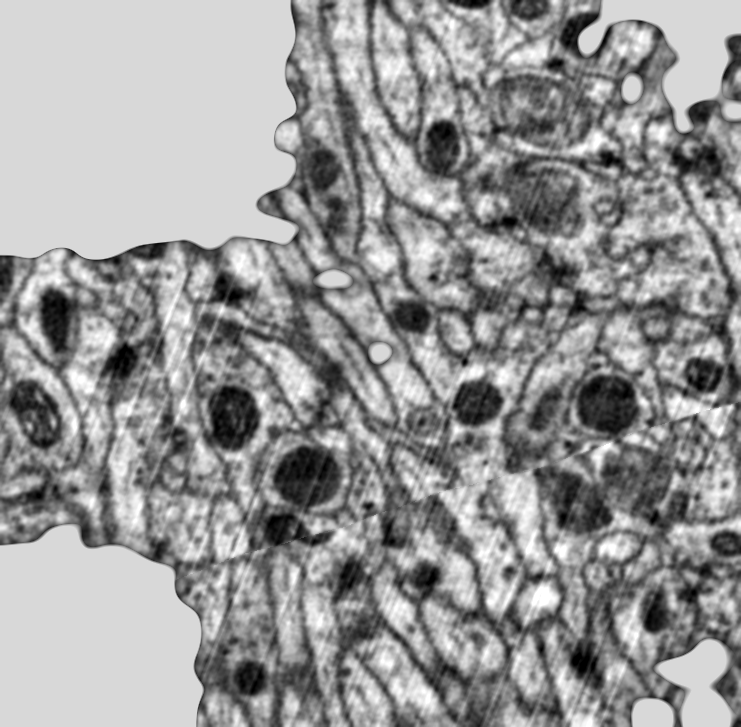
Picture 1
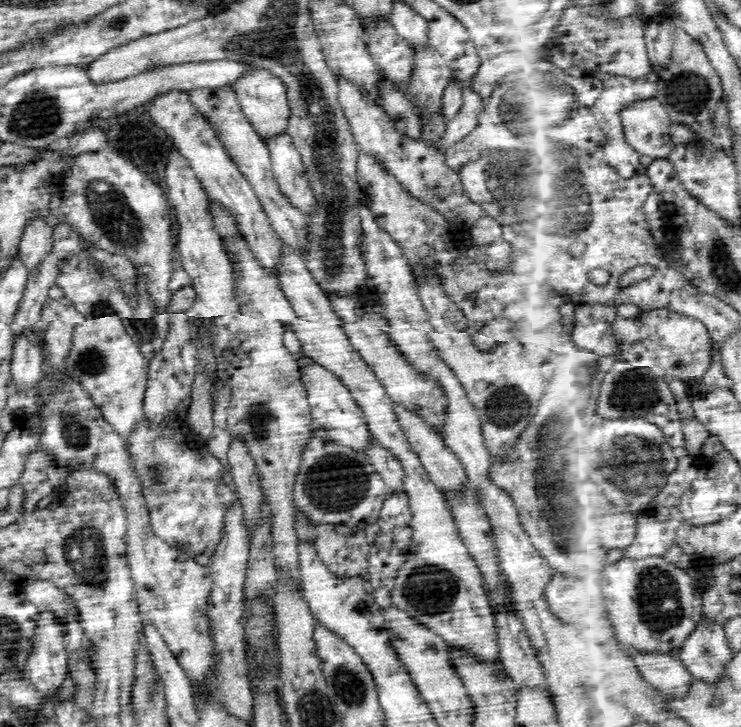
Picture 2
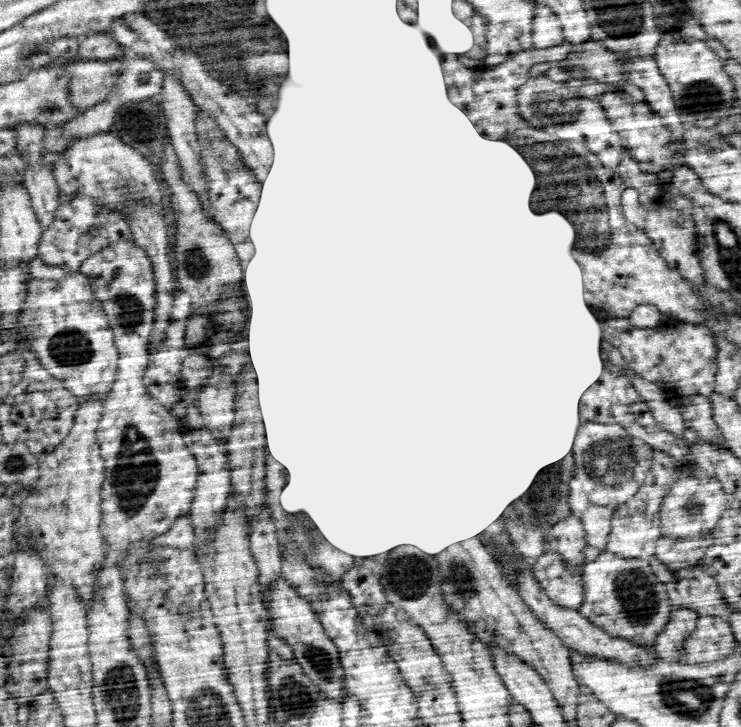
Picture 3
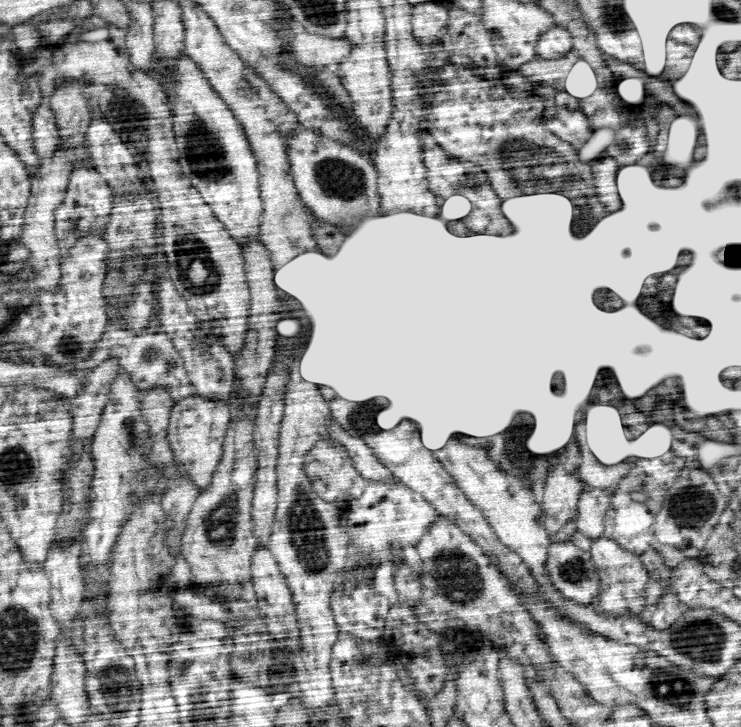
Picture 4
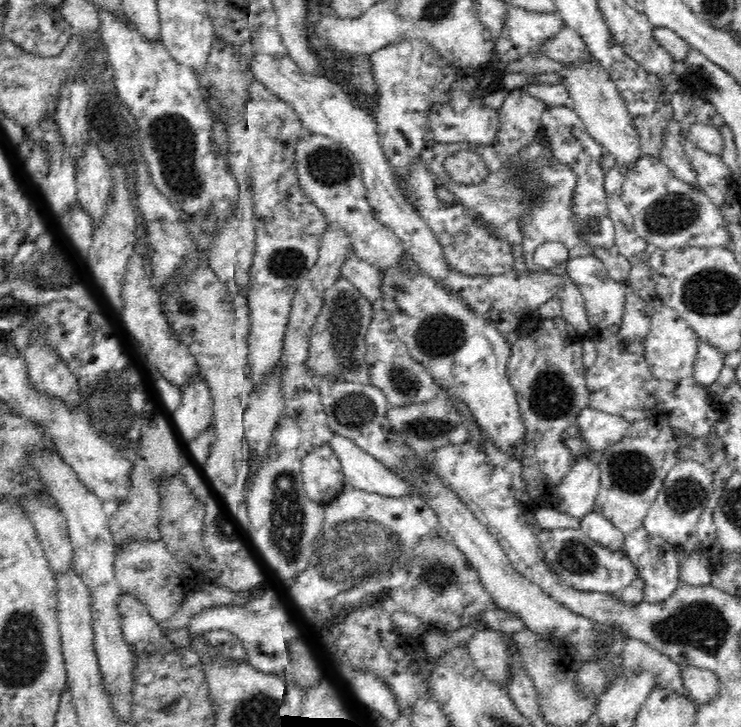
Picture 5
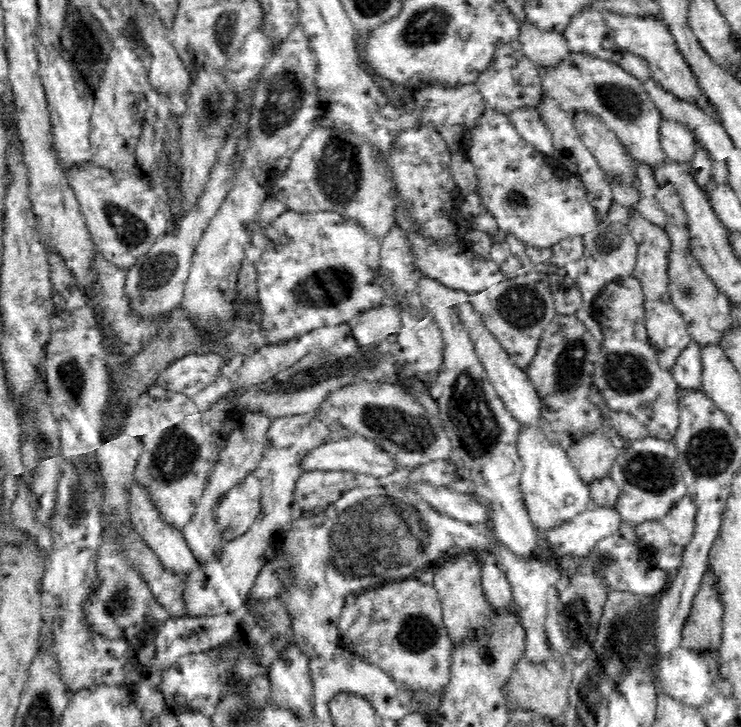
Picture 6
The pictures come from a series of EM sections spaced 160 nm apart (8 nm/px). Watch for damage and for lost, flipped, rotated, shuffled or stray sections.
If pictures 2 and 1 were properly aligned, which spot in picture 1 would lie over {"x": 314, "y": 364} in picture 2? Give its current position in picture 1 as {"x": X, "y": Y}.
{"x": 283, "y": 358}

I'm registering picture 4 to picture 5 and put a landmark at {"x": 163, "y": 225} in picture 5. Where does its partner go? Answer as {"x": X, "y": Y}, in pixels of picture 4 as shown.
{"x": 180, "y": 201}

